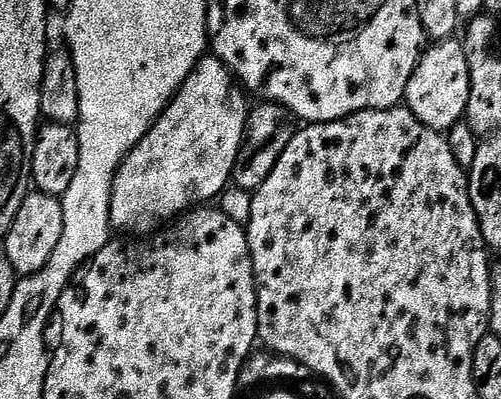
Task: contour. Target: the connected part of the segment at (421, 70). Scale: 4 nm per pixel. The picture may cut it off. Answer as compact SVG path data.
M459 38L441 39L431 46L421 54L420 64L410 77L404 103L414 113L414 117L418 117L418 121L422 121L430 129L447 133L455 123L461 122L469 114L472 102L470 65Z

